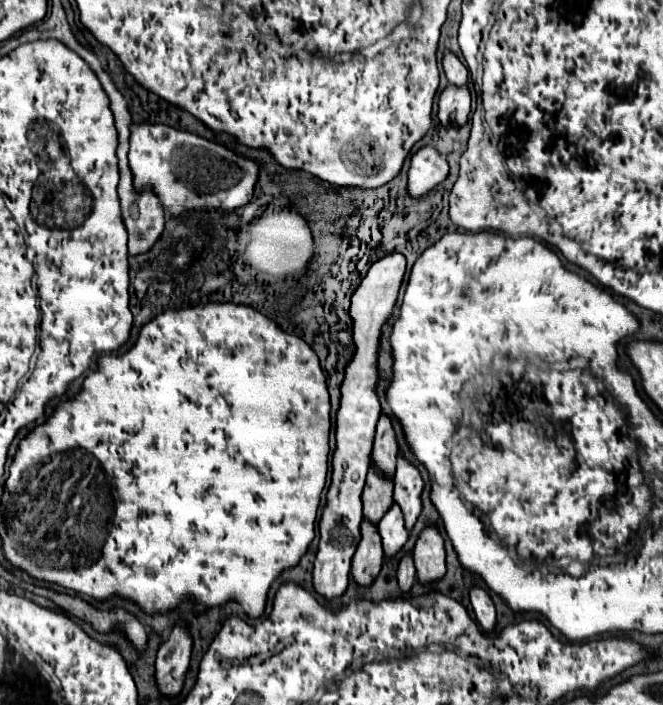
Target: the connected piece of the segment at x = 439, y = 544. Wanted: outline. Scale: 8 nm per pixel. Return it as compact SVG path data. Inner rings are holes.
M428 524L420 532L414 546L414 562L416 562L416 574L420 582L424 584L434 582L444 576L446 572L444 538L436 524Z

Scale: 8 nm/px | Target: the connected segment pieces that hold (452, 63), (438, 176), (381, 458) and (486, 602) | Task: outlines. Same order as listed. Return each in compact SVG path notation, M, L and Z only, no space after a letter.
M444 52L444 58L442 58L442 66L444 66L444 72L446 72L446 78L450 84L456 84L456 86L462 86L466 84L468 80L468 70L466 66L460 62L460 58L452 52Z
M432 146L420 148L410 162L408 170L408 192L414 198L428 194L436 184L448 176L448 162Z
M380 414L378 426L376 426L376 440L374 440L374 450L372 450L372 460L382 470L386 476L394 476L396 468L396 452L398 452L398 442L396 442L396 432L390 416Z
M472 586L470 588L470 604L474 608L478 624L486 632L490 632L494 628L494 624L496 624L496 612L494 612L494 604L492 604L490 594L480 586Z

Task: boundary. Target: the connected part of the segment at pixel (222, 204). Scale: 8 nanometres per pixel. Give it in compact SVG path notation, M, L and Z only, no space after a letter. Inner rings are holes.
M164 124L134 126L128 160L136 188L152 184L164 204L164 212L172 216L180 216L190 208L240 208L250 202L260 172L260 164L256 160L236 154L212 140L180 132Z

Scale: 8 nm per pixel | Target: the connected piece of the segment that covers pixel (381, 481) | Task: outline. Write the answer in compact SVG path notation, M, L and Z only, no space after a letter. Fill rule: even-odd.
M370 464L366 486L362 492L364 516L368 520L380 522L380 518L392 506L392 488L394 488L394 480L392 478L386 480L386 476L378 476L378 472L374 472L374 464Z

